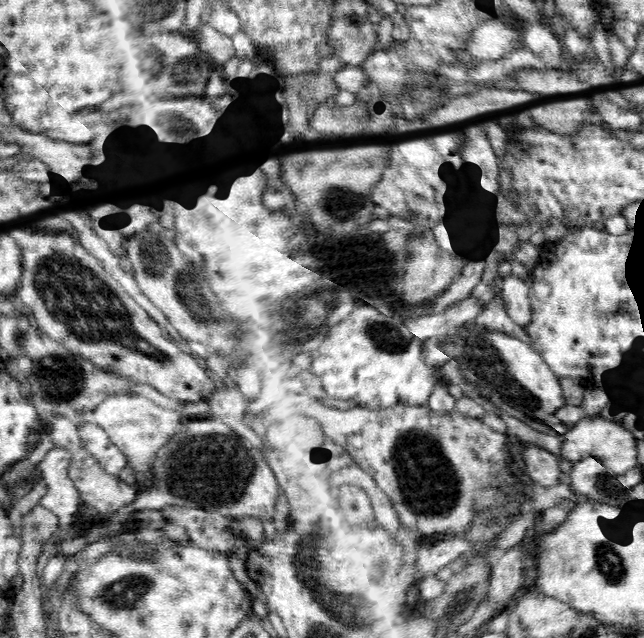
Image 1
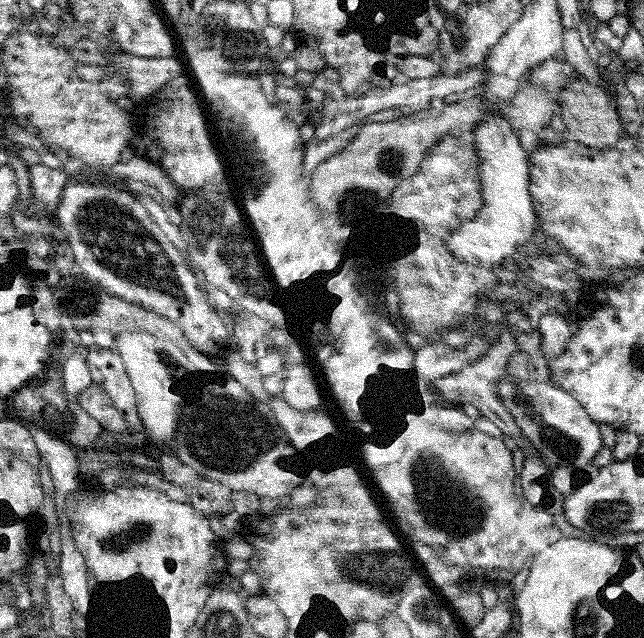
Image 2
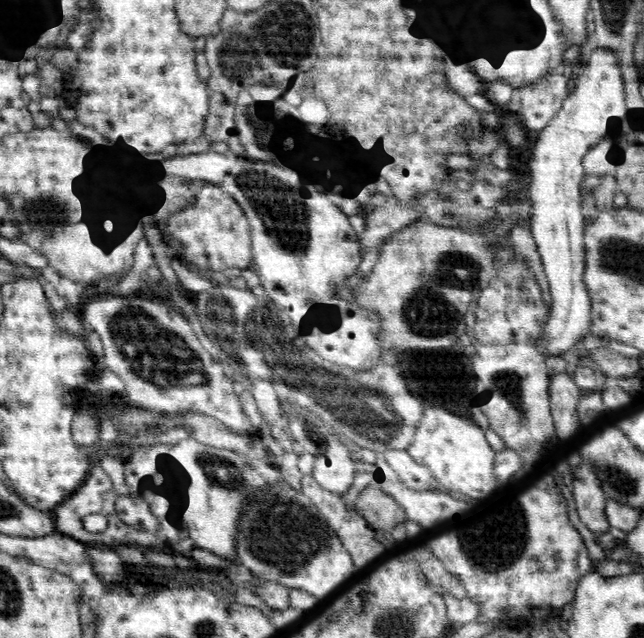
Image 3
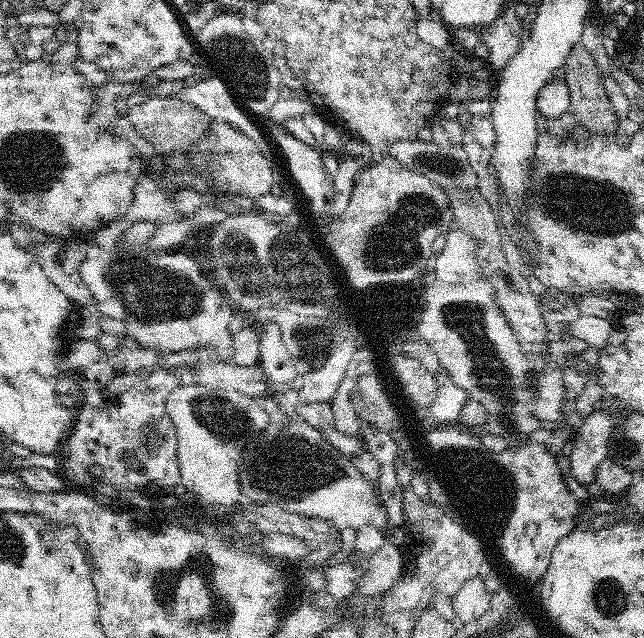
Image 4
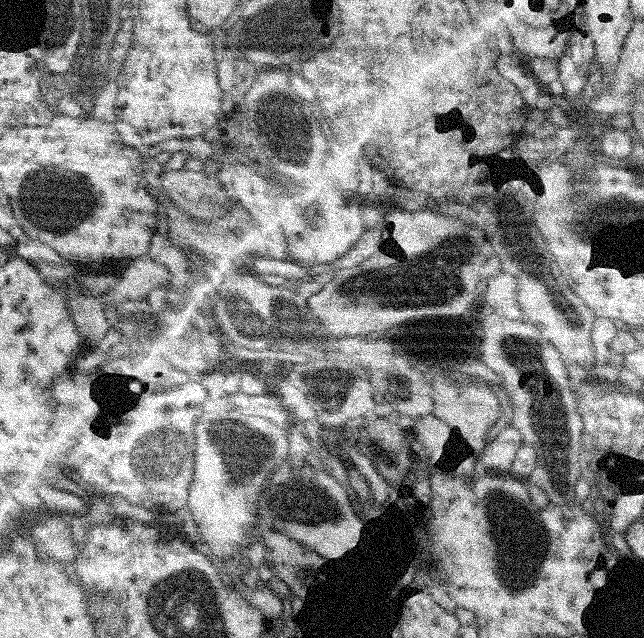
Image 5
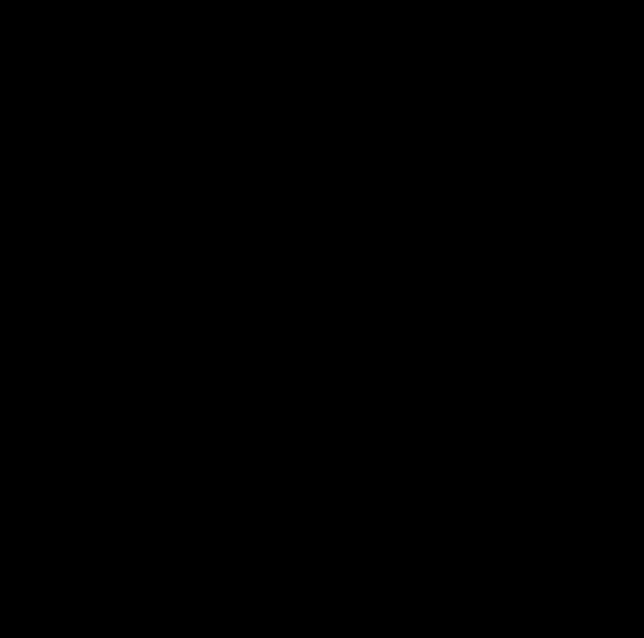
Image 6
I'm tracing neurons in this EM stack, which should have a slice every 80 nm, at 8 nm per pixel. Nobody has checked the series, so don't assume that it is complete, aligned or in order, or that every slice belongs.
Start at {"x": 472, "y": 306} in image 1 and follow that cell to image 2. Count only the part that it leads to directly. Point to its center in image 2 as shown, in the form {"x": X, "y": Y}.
{"x": 433, "y": 361}

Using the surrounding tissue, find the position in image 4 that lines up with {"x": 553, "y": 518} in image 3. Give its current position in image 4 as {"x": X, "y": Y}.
{"x": 544, "y": 482}

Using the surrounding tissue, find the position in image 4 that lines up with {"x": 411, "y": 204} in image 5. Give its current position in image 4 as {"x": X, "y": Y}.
{"x": 367, "y": 162}

